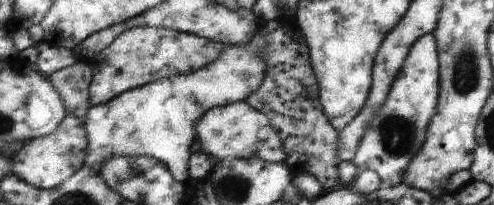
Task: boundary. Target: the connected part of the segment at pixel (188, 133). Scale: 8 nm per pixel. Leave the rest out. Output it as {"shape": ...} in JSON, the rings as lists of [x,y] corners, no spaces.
{"shape":[[[252,16],[251,18],[254,21],[255,29],[255,33],[253,33],[253,37],[251,37],[251,40],[249,40],[248,43],[243,46],[241,46],[240,44],[229,44],[225,46],[225,49],[220,54],[220,57],[216,61],[213,61],[212,64],[210,64],[209,66],[189,74],[178,74],[177,76],[170,76],[167,78],[162,78],[161,80],[153,81],[151,84],[146,84],[142,87],[134,88],[128,92],[123,93],[116,99],[109,101],[108,104],[102,104],[99,106],[91,107],[91,109],[89,109],[89,113],[84,118],[85,130],[88,131],[88,160],[85,161],[85,166],[88,166],[90,169],[93,169],[93,172],[99,172],[101,167],[103,167],[103,165],[105,165],[105,163],[107,163],[107,161],[111,159],[112,156],[146,156],[156,158],[158,161],[164,162],[165,166],[167,166],[168,169],[171,171],[172,177],[175,178],[177,182],[180,182],[183,185],[187,185],[191,181],[191,172],[188,170],[188,162],[192,155],[190,147],[196,139],[196,135],[194,134],[194,125],[196,124],[196,121],[201,120],[201,117],[204,117],[205,113],[209,112],[209,110],[213,108],[226,107],[227,105],[247,101],[248,98],[252,96],[254,92],[257,92],[264,84],[264,80],[268,72],[268,63],[264,61],[264,55],[266,53],[266,49],[268,48],[267,33],[269,31],[270,26],[265,25],[263,22],[257,23],[256,19],[254,19]]]}

